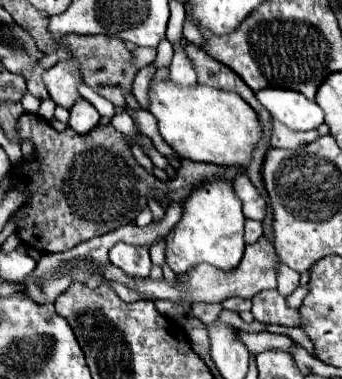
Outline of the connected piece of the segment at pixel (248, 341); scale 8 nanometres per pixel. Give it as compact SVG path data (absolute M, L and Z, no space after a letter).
M235 330L239 340L247 346L249 352L259 354L263 350L285 350L289 352L293 346L293 340L283 334L271 334L271 332L245 332L245 330Z

